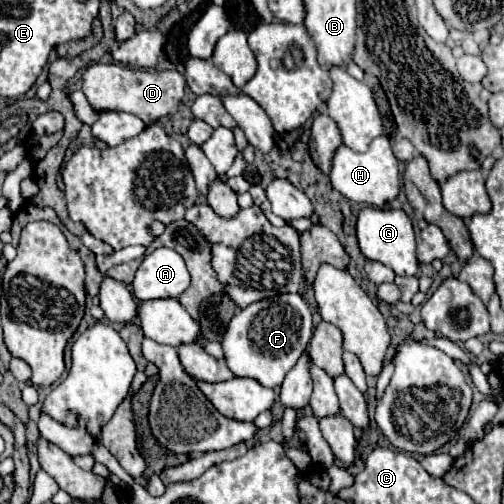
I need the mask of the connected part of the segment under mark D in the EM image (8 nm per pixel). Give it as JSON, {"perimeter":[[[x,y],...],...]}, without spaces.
{"perimeter":[[[94,64],[86,68],[82,76],[82,92],[86,94],[88,102],[96,110],[120,110],[130,112],[144,120],[148,126],[154,124],[162,116],[172,116],[178,112],[178,104],[184,96],[186,80],[176,70],[164,70],[164,72],[144,72],[144,70],[132,70],[128,66],[120,64]]]}

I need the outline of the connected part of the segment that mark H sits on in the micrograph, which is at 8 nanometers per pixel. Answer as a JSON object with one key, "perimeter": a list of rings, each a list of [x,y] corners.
{"perimeter":[[[386,136],[374,138],[370,148],[364,154],[350,150],[348,146],[340,146],[334,154],[330,180],[332,180],[332,186],[352,202],[370,204],[376,208],[382,208],[384,204],[392,202],[400,192],[400,170],[388,138]]]}

